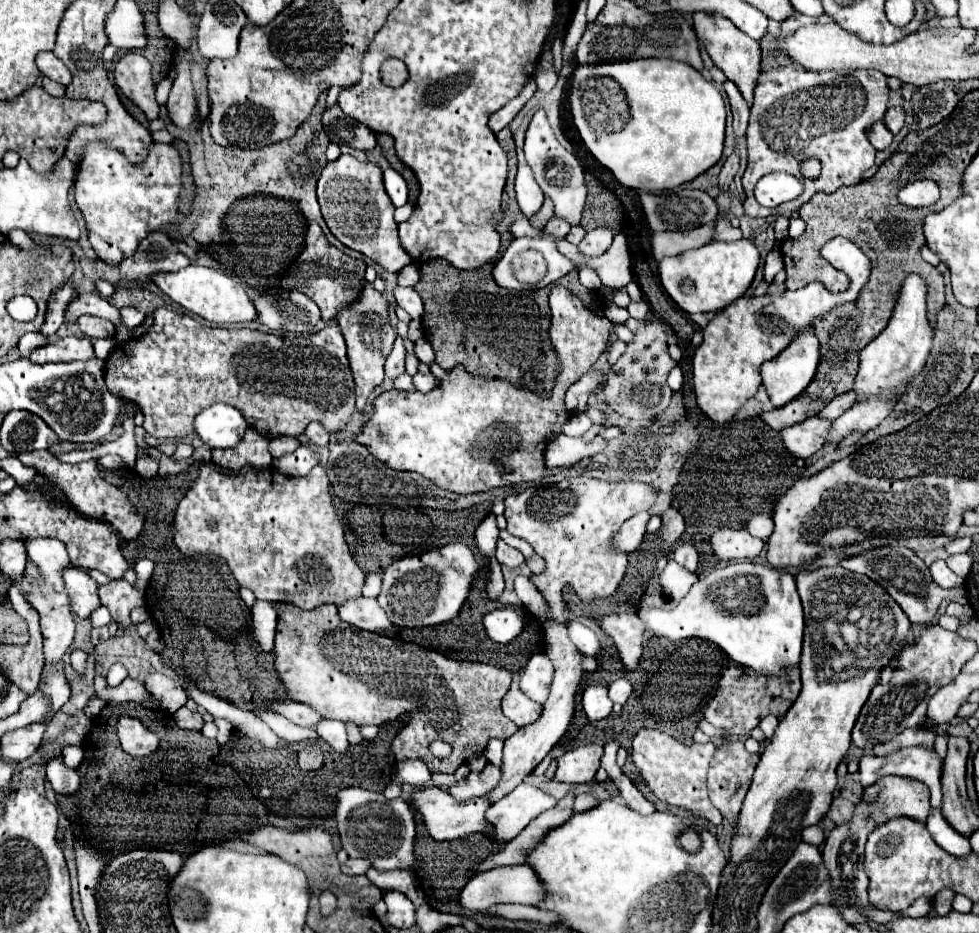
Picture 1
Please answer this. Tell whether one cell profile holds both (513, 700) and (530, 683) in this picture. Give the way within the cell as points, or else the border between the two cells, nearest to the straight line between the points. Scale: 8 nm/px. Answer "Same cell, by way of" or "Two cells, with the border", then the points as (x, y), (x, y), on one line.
Two cells, with the border (525, 666), (522, 678), (520, 679), (520, 691), (526, 697), (532, 699), (532, 701), (543, 706)

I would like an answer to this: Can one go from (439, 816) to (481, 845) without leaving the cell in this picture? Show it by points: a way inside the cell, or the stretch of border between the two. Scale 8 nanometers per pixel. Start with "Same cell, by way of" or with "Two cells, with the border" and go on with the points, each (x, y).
Two cells, with the border (415, 812), (422, 816), (422, 821), (430, 837), (436, 841), (451, 841), (478, 833), (486, 834)

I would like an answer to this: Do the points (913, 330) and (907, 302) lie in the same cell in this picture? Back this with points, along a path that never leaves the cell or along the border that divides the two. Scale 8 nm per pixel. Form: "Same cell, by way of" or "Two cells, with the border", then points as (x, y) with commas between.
Same cell, by way of (912, 316)

